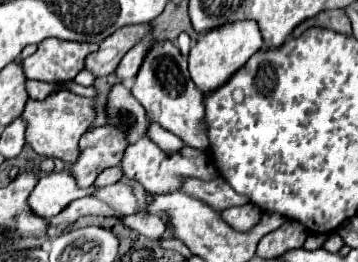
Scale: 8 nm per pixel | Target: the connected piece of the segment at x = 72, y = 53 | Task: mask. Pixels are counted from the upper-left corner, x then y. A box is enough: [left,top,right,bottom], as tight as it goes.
[20,38,98,80]

